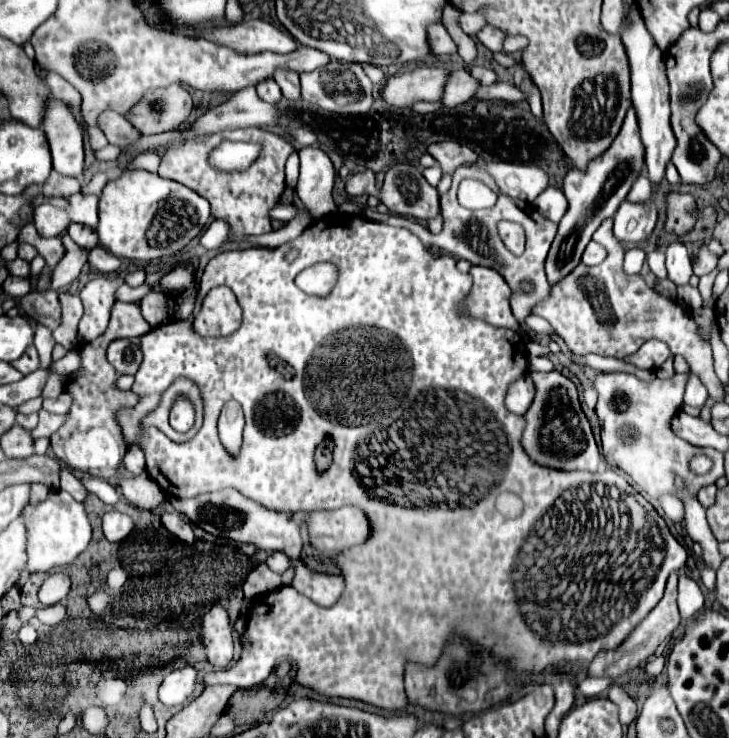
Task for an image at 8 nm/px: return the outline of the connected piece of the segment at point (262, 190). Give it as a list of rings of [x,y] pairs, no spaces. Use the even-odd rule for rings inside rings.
[[[240,128],[234,132],[222,132],[220,136],[206,135],[200,136],[192,142],[186,142],[182,146],[172,146],[164,152],[162,164],[158,174],[176,182],[182,182],[184,186],[192,188],[198,192],[202,198],[206,198],[212,206],[212,216],[228,222],[230,226],[230,240],[232,242],[242,242],[248,236],[258,236],[268,232],[270,226],[270,210],[278,204],[286,182],[284,182],[284,164],[288,156],[294,152],[294,144],[278,134],[272,134],[262,128]],[[224,140],[250,140],[258,142],[262,146],[262,154],[244,172],[218,172],[211,168],[206,158],[210,151],[220,145]]]

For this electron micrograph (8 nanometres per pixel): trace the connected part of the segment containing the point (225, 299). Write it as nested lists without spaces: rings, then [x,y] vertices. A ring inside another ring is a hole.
[[[228,286],[212,288],[200,312],[194,316],[193,330],[202,337],[228,336],[242,324],[242,310]]]

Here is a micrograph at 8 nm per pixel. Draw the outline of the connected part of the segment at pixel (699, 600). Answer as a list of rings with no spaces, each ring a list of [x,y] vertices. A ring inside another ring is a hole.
[[[680,576],[678,578],[678,608],[680,608],[680,616],[682,620],[692,620],[704,606],[704,596],[700,586],[688,578],[688,576]]]

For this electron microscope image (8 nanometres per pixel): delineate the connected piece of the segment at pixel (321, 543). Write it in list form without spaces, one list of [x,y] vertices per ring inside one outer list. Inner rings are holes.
[[[354,506],[338,510],[306,510],[302,520],[310,532],[310,546],[324,556],[336,556],[344,548],[362,544],[370,534],[366,516]]]

